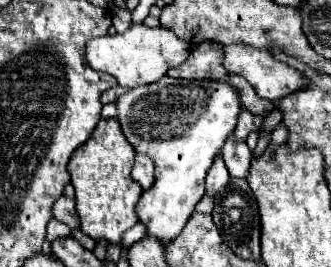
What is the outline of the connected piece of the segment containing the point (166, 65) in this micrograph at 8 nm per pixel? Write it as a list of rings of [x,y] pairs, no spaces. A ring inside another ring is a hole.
[[[131,24],[123,34],[105,34],[105,36],[97,36],[97,38],[89,38],[89,42],[85,44],[85,58],[87,58],[87,64],[97,70],[97,72],[107,72],[111,76],[117,78],[117,82],[125,88],[135,88],[135,86],[145,86],[149,82],[157,82],[161,76],[167,74],[169,68],[181,64],[187,56],[189,56],[189,46],[183,46],[183,42],[171,32],[171,30],[165,30],[161,26],[157,28],[149,28],[145,24]]]

